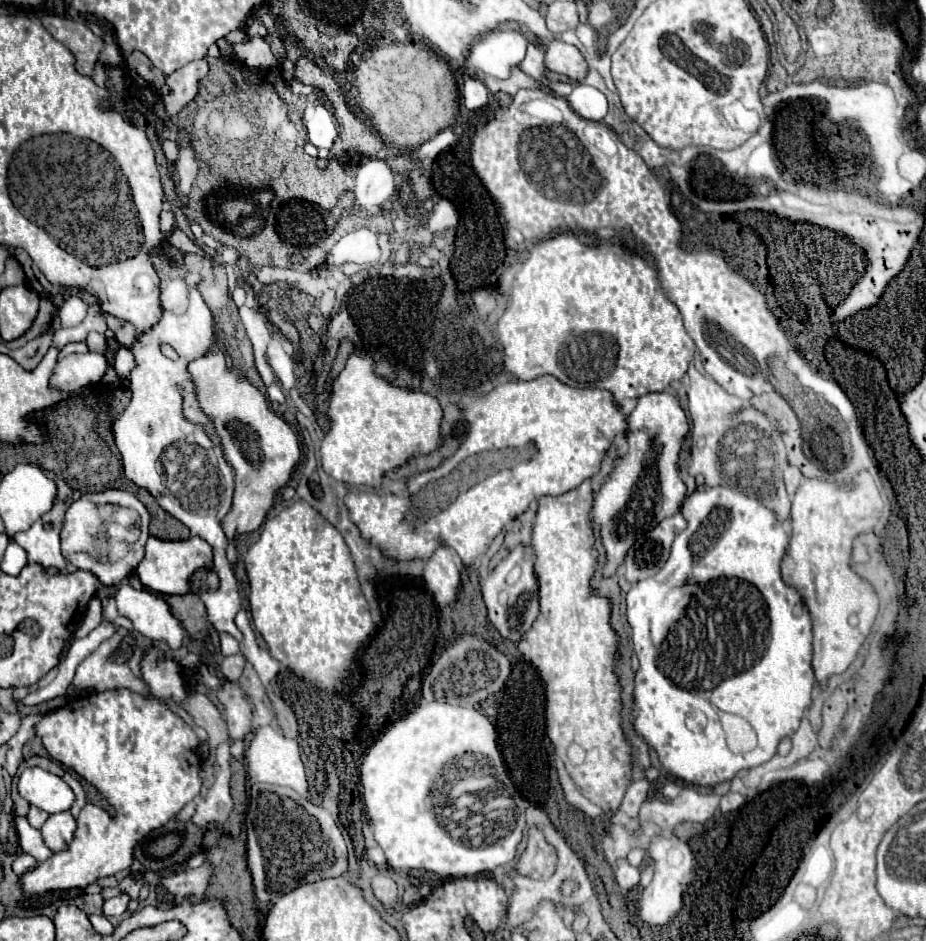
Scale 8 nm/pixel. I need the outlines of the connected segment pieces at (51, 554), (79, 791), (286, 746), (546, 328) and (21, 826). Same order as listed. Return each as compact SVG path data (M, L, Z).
M47 472L47 476L51 476L51 480L55 480L57 484L57 500L51 512L43 514L27 532L19 532L19 536L15 536L15 542L27 552L28 562L39 562L45 568L65 570L67 562L61 554L59 530L63 524L63 516L73 502L71 500L73 490L53 472Z
M65 774L63 780L71 786L71 790L75 792L75 804L73 804L73 816L79 816L79 810L85 806L85 790L83 786L71 776L71 774Z
M263 726L255 732L255 738L245 752L245 764L247 764L249 774L253 778L257 778L259 782L287 786L287 788L293 788L295 792L299 792L301 796L307 794L307 774L305 774L303 762L301 762L299 744L295 738L285 738L283 732L275 726Z
M559 234L551 240L543 240L543 242L535 244L529 252L527 262L515 276L509 304L497 322L497 334L499 334L501 346L503 346L505 368L521 380L533 380L543 374L551 374L551 376L559 378L561 382L575 386L575 388L603 388L603 390L609 390L617 402L625 400L625 398L639 398L649 392L663 392L671 382L681 380L693 360L695 342L683 328L683 318L679 316L679 308L675 308L675 304L671 304L671 300L667 300L667 296L663 296L663 288L659 288L659 276L655 276L655 268L639 256L635 256L635 258L631 258L631 256L635 256L635 254L627 252L621 244L607 242L607 244L599 244L599 246L587 246L587 244L579 242L579 238L573 234Z
M15 816L15 828L19 836L19 844L25 854L31 854L37 862L47 860L53 852L48 848L42 838L41 831L33 828L23 816Z

